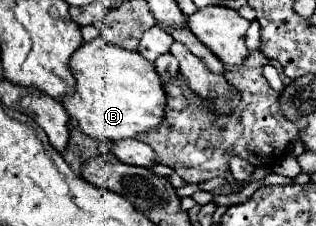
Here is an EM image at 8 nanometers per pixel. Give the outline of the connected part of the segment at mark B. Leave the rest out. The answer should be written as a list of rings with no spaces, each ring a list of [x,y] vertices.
[[[97,36],[73,54],[71,72],[77,80],[77,90],[73,96],[63,100],[63,106],[87,136],[119,142],[139,138],[161,124],[167,106],[167,92],[155,72],[155,66],[147,58],[141,58],[139,52],[107,44]]]

